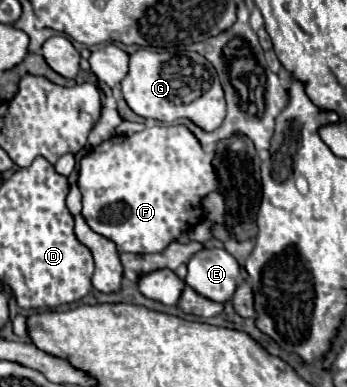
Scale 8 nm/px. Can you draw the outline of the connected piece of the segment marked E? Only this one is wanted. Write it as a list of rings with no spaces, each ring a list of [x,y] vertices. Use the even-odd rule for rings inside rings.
[[[202,249],[188,263],[186,283],[206,299],[226,303],[232,299],[240,277],[238,261],[224,249]]]

